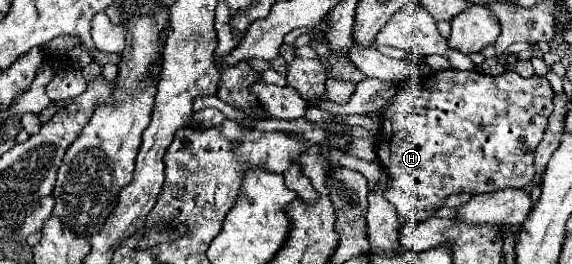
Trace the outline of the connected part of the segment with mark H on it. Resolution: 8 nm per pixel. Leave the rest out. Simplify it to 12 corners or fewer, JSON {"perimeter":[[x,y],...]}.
{"perimeter":[[437,71],[381,111],[401,223],[523,189],[547,77]]}

